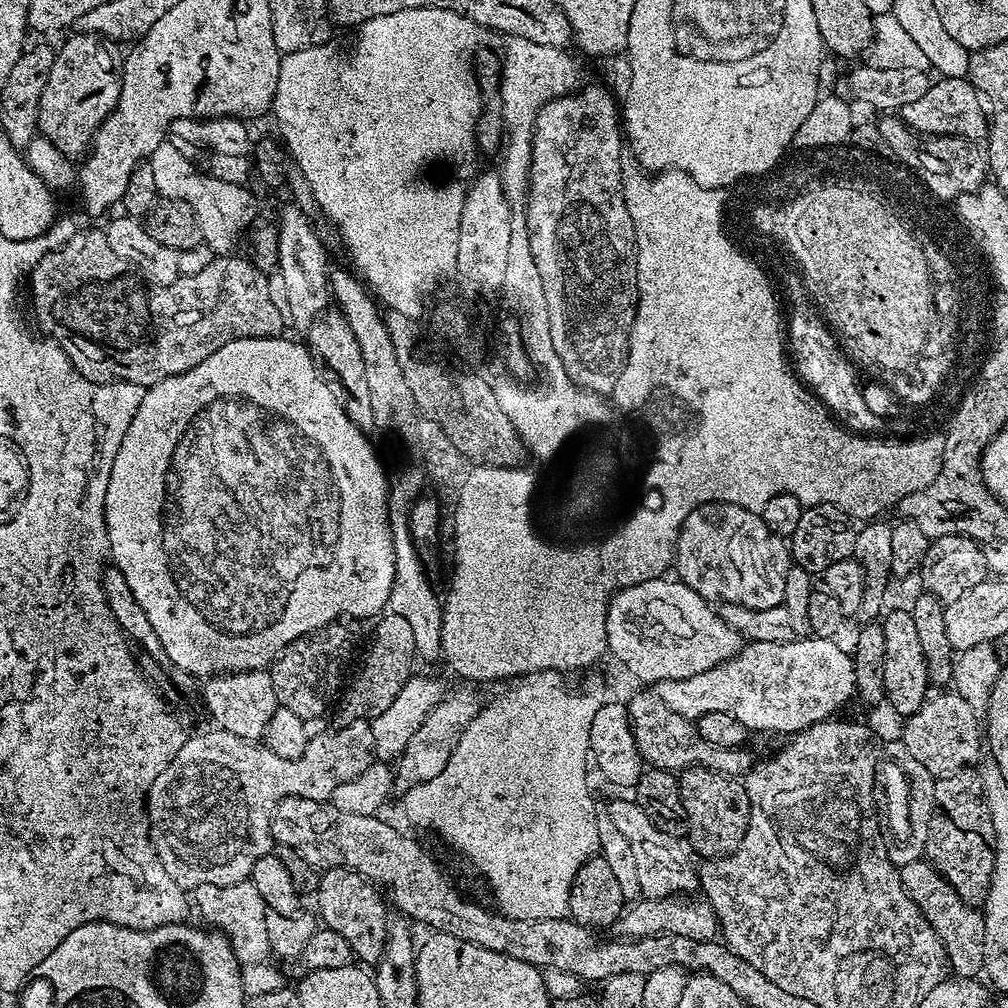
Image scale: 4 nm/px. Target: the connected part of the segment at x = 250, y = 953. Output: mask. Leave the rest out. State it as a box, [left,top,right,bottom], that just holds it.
[194,879,272,965]

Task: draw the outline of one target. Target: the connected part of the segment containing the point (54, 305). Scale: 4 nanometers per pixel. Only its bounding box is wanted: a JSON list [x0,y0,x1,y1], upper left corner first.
[30,227,285,386]

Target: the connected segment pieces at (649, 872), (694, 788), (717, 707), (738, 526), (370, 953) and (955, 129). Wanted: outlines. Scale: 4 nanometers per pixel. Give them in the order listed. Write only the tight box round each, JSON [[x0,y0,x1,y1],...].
[[606,799,697,900],[679,768,750,860],[654,638,856,734],[674,504,789,610],[314,868,390,966],[898,76,988,142]]

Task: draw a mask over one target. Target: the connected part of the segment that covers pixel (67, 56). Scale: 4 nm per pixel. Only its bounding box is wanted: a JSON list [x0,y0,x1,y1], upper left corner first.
[36,32,121,154]

